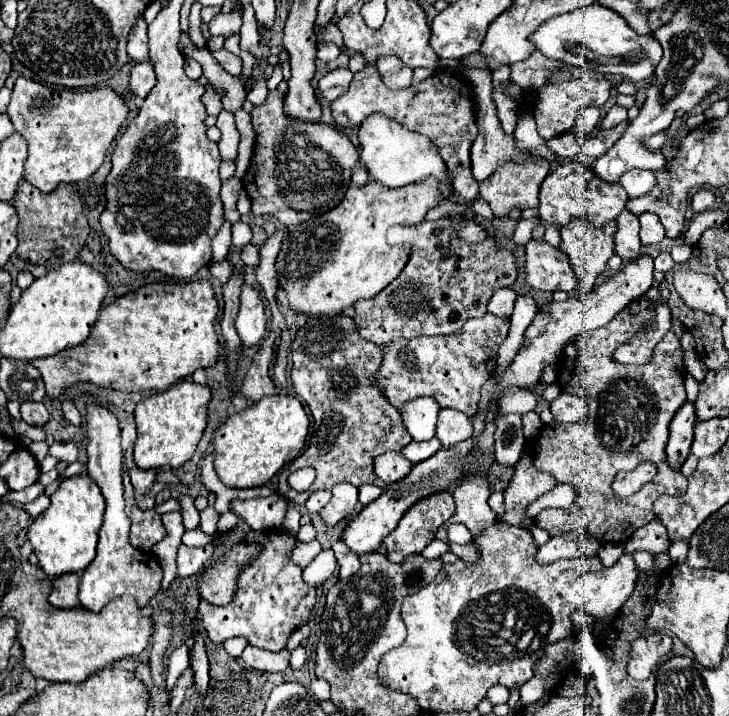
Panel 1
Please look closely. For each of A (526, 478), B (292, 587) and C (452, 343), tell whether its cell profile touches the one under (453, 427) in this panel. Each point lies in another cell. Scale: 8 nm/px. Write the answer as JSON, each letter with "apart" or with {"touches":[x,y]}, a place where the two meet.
{"A":"apart","B":"apart","C":{"touches":[457,410]}}

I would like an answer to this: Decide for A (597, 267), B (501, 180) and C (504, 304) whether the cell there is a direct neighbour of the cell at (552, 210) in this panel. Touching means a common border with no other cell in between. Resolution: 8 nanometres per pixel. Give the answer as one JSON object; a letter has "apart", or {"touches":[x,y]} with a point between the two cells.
{"A":{"touches":[582,218]},"B":{"touches":[539,190]},"C":"apart"}

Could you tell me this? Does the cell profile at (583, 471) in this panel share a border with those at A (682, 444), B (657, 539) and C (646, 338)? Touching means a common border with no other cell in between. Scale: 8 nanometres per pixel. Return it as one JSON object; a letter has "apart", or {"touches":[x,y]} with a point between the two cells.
{"A":{"touches":[668,438]},"B":{"touches":[637,529]},"C":{"touches":[633,338]}}

